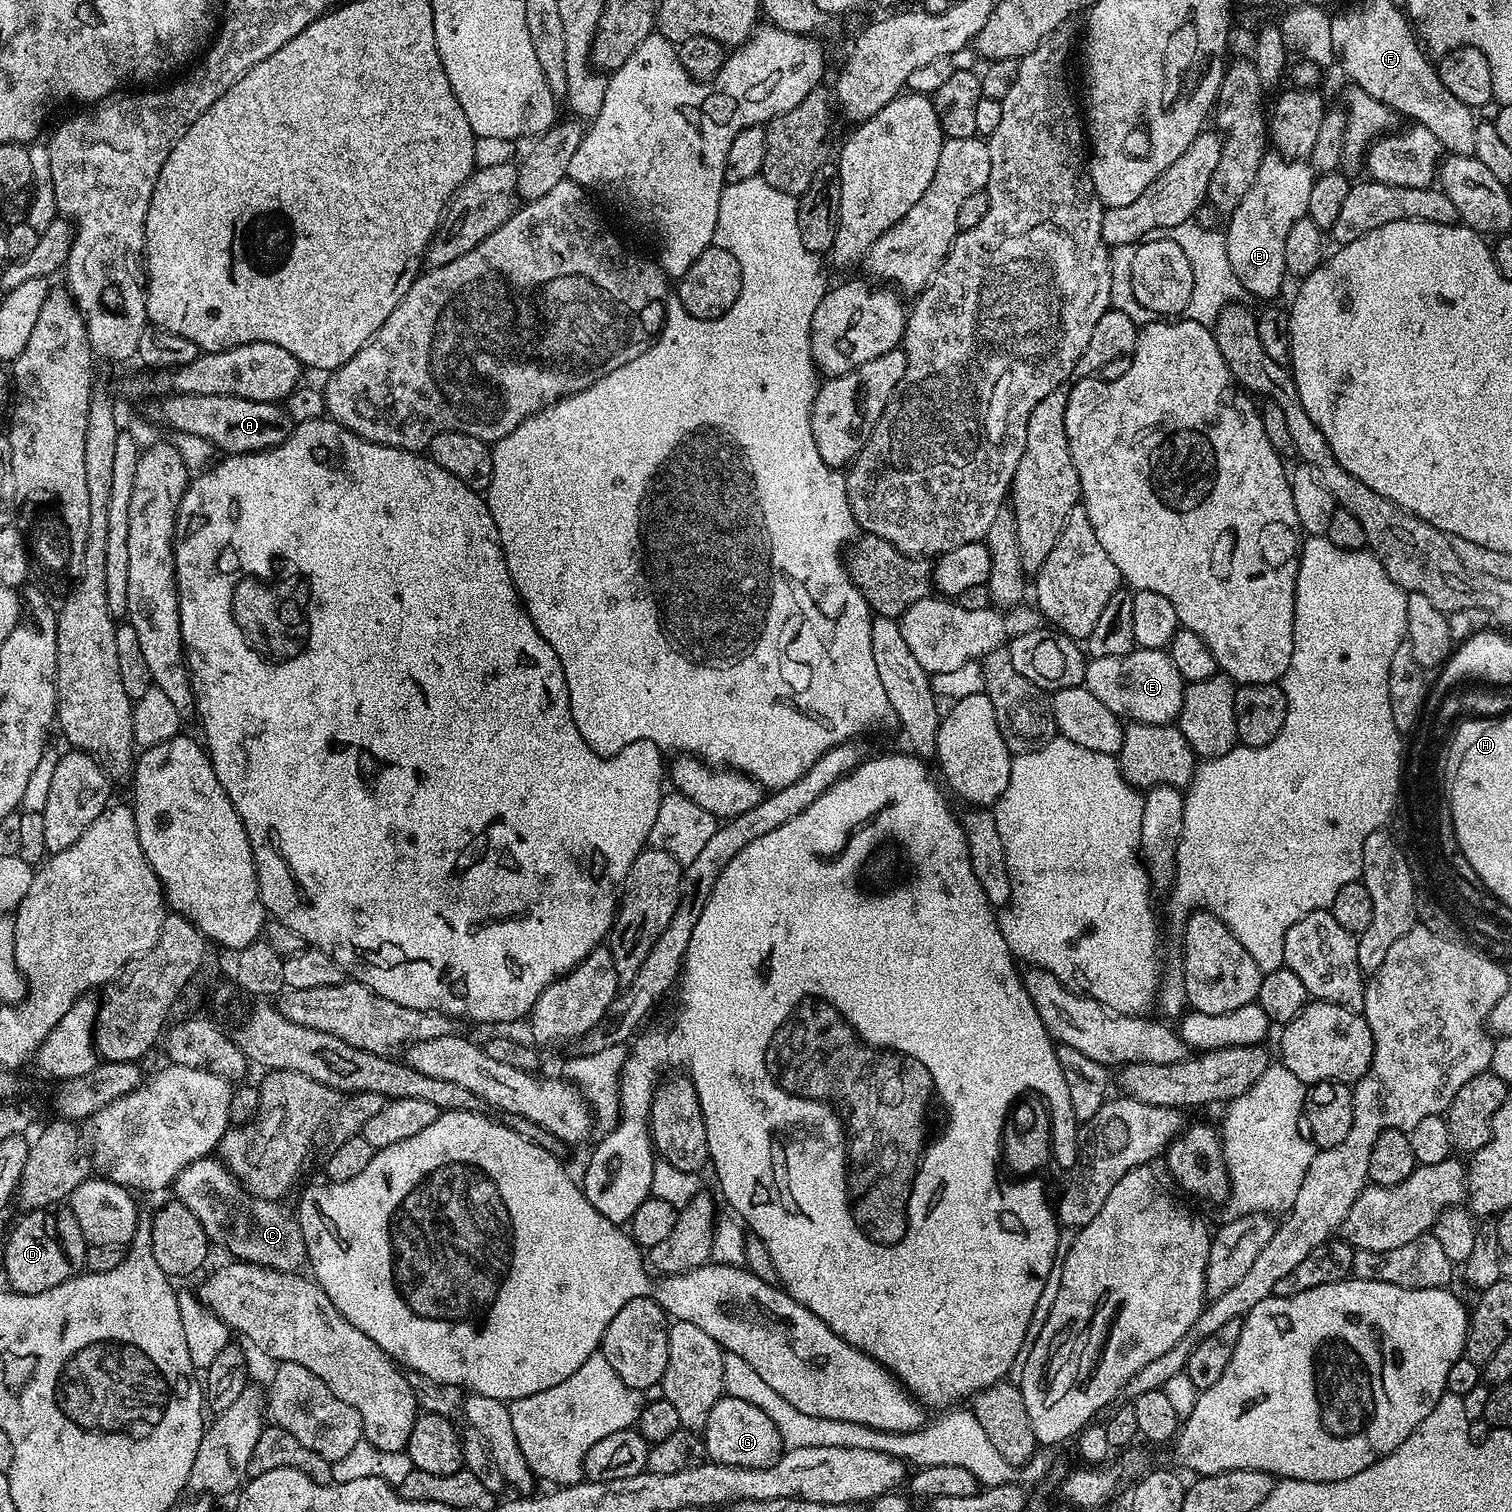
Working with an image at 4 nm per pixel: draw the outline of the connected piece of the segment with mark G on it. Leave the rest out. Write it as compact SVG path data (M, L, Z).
M727 1394L714 1402L714 1406L710 1406L710 1418L706 1418L702 1435L707 1459L714 1464L769 1468L774 1466L774 1462L778 1462L778 1458L786 1451L782 1434L778 1434L778 1426L770 1422L766 1413L758 1410L758 1406L750 1406L750 1402L742 1402L742 1398Z

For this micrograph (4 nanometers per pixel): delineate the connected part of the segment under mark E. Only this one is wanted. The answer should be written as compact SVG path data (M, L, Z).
M1135 647L1128 656L1111 656L1110 658L1091 657L1086 663L1086 674L1084 675L1083 687L1088 688L1090 694L1094 694L1094 698L1098 698L1098 702L1102 702L1113 714L1115 714L1115 716L1121 717L1125 721L1133 724L1170 724L1179 717L1180 711L1182 710L1182 698L1184 697L1186 682L1178 674L1178 666L1174 666L1174 662L1169 658L1167 651L1159 648Z

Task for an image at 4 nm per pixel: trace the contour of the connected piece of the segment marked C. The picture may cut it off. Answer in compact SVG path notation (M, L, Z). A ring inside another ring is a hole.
M205 1158L199 1160L198 1162L190 1162L190 1166L186 1166L186 1170L182 1170L182 1174L178 1174L178 1178L176 1179L174 1185L174 1196L175 1199L181 1200L185 1204L185 1206L194 1213L194 1218L198 1218L198 1222L202 1222L202 1230L206 1230L206 1234L208 1235L209 1241L213 1245L221 1244L222 1247L225 1248L226 1251L229 1252L229 1257L235 1258L237 1261L246 1263L246 1264L261 1264L264 1268L277 1268L280 1272L295 1272L297 1270L303 1269L301 1268L306 1261L308 1260L308 1251L306 1250L306 1246L304 1245L304 1239L302 1238L302 1234L300 1233L300 1221L297 1219L295 1215L292 1216L287 1212L286 1209L283 1208L283 1203L277 1202L275 1200L267 1200L266 1198L262 1198L261 1196L255 1196L254 1194L250 1194L243 1188L240 1184L240 1179L233 1174L233 1172L226 1167L219 1159L216 1158Z

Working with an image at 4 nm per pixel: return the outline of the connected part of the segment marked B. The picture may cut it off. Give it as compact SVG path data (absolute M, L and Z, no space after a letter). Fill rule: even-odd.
M1272 150L1264 155L1254 178L1254 186L1246 190L1246 198L1227 217L1228 232L1224 236L1230 266L1241 289L1262 302L1275 301L1286 281L1286 237L1290 226L1307 216L1310 186L1314 179L1307 160L1288 160Z

